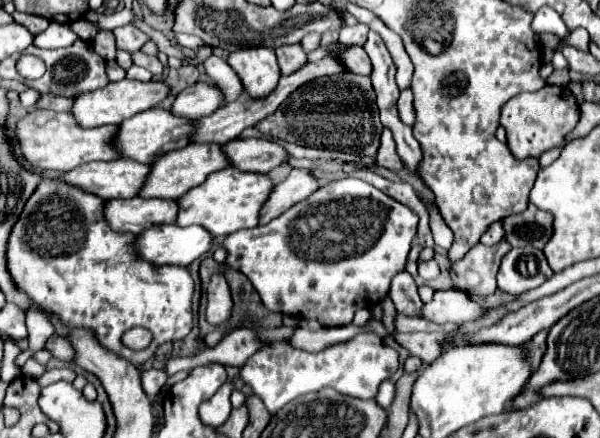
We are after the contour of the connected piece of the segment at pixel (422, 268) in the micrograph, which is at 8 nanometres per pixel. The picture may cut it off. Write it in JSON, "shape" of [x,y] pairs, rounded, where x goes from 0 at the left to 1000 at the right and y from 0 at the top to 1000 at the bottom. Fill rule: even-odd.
{"shape":[[[717,594],[717,598],[707,598],[707,603],[697,603],[697,621],[707,639],[723,639],[733,630],[733,612],[727,603],[727,594]]]}

